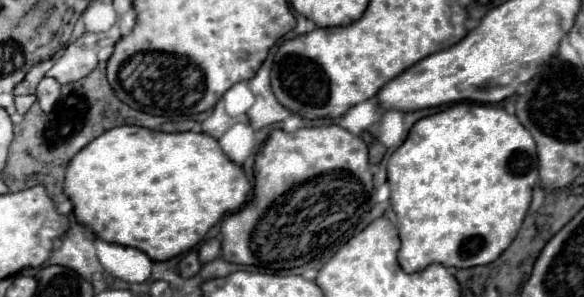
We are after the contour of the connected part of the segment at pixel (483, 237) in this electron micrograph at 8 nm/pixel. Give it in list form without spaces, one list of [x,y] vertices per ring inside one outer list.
[[[458,103],[446,111],[416,121],[412,133],[388,159],[388,185],[392,193],[391,206],[384,216],[400,225],[400,267],[406,273],[416,273],[432,263],[466,269],[496,261],[514,241],[518,227],[522,227],[536,181],[536,143],[516,115],[506,113],[502,107]]]

